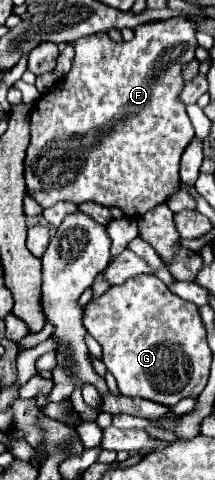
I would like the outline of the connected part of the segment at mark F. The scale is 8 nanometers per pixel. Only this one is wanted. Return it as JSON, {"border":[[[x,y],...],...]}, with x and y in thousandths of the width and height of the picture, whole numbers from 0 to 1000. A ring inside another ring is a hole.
{"border":[[[805,38],[767,46],[712,46],[712,50],[656,50],[656,58],[628,58],[628,75],[609,88],[526,88],[498,71],[433,71],[395,75],[377,83],[349,83],[349,125],[340,142],[219,192],[191,200],[144,233],[144,300],[116,321],[116,383],[126,400],[163,413],[163,421],[191,433],[228,433],[265,421],[340,421],[340,425],[386,425],[386,421],[442,421],[470,429],[507,433],[553,433],[581,450],[600,454],[647,454],[684,438],[758,425],[795,404],[833,396],[833,333],[870,300],[898,292],[898,258],[860,233],[860,217],[833,208],[833,192],[851,183],[851,163],[842,163],[842,142],[851,133],[888,129],[907,121],[907,50],[870,38]],[[405,288],[460,288],[433,304],[405,308]]]}

